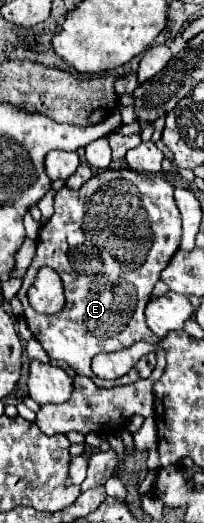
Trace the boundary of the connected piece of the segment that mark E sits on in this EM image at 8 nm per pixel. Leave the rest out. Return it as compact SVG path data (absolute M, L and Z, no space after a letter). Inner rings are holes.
M103 169L97 171L93 179L89 179L81 189L59 189L55 195L55 213L53 217L41 227L37 237L37 253L33 263L23 277L23 285L19 289L19 301L25 309L25 321L33 333L33 337L43 345L47 355L55 361L65 361L77 375L91 377L99 387L117 387L135 383L139 379L147 379L155 367L155 353L153 361L139 361L127 377L119 381L105 381L99 379L91 371L91 359L103 351L117 351L123 347L133 345L135 341L147 341L157 345L159 339L145 323L145 305L151 297L155 283L161 279L161 271L179 249L181 241L181 213L173 199L173 185L163 177L143 175L129 169ZM47 265L55 269L65 285L65 307L61 313L55 315L39 315L27 301L27 289L31 287L37 271Z

